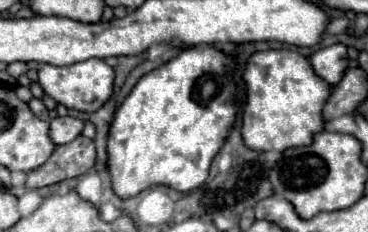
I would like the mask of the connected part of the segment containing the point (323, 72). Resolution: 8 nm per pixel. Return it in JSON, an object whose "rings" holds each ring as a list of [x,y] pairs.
{"rings":[[[343,43],[317,49],[311,57],[311,67],[317,77],[327,81],[329,85],[337,85],[341,81],[343,71],[347,69],[347,47]]]}

